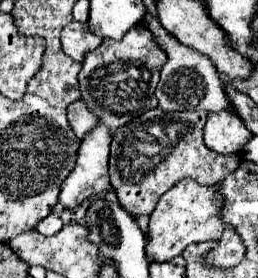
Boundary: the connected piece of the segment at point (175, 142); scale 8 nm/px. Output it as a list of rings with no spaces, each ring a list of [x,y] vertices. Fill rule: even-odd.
[[[150,109],[118,129],[112,137],[110,153],[110,179],[116,189],[120,205],[134,217],[150,215],[158,199],[184,177],[198,179],[202,185],[222,183],[228,173],[238,169],[240,155],[218,155],[204,145],[202,127],[206,123],[206,111],[176,111]]]

